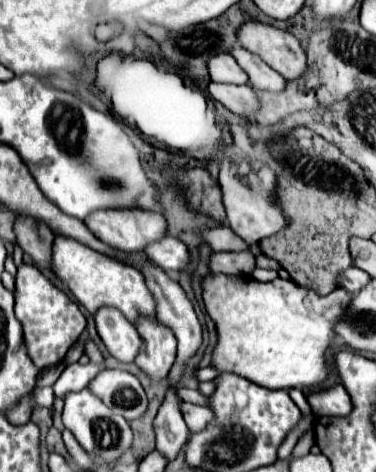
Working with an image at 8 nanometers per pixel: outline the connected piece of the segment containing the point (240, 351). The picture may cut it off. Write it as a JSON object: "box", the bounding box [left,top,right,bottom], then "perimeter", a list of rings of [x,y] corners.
{"box":[202,274,352,388],"perimeter":[[[208,274],[202,278],[202,300],[208,316],[216,324],[218,344],[212,352],[212,368],[218,372],[232,372],[248,378],[264,388],[312,388],[324,382],[328,364],[326,352],[332,344],[332,326],[338,322],[340,312],[348,306],[352,294],[342,288],[332,290],[328,296],[318,296],[312,290],[294,286],[290,280],[276,278],[272,282],[258,282],[248,276]]]}

